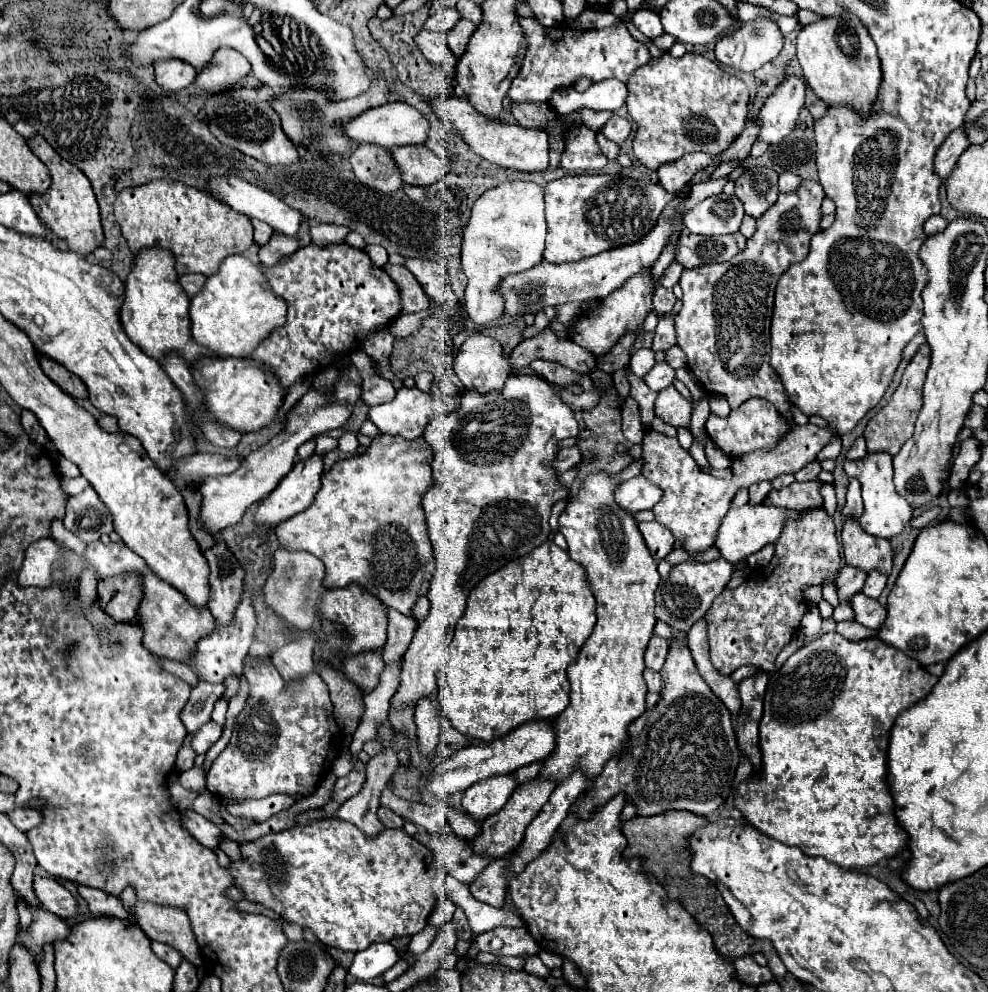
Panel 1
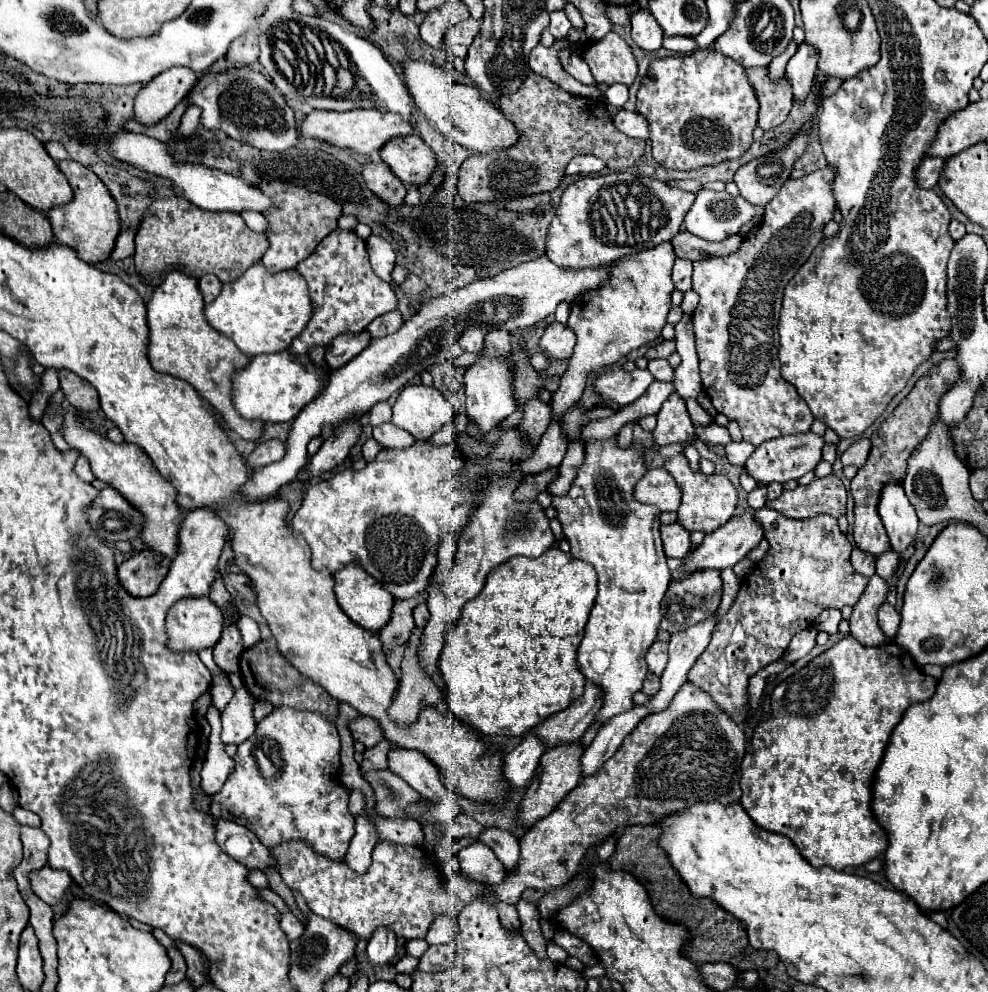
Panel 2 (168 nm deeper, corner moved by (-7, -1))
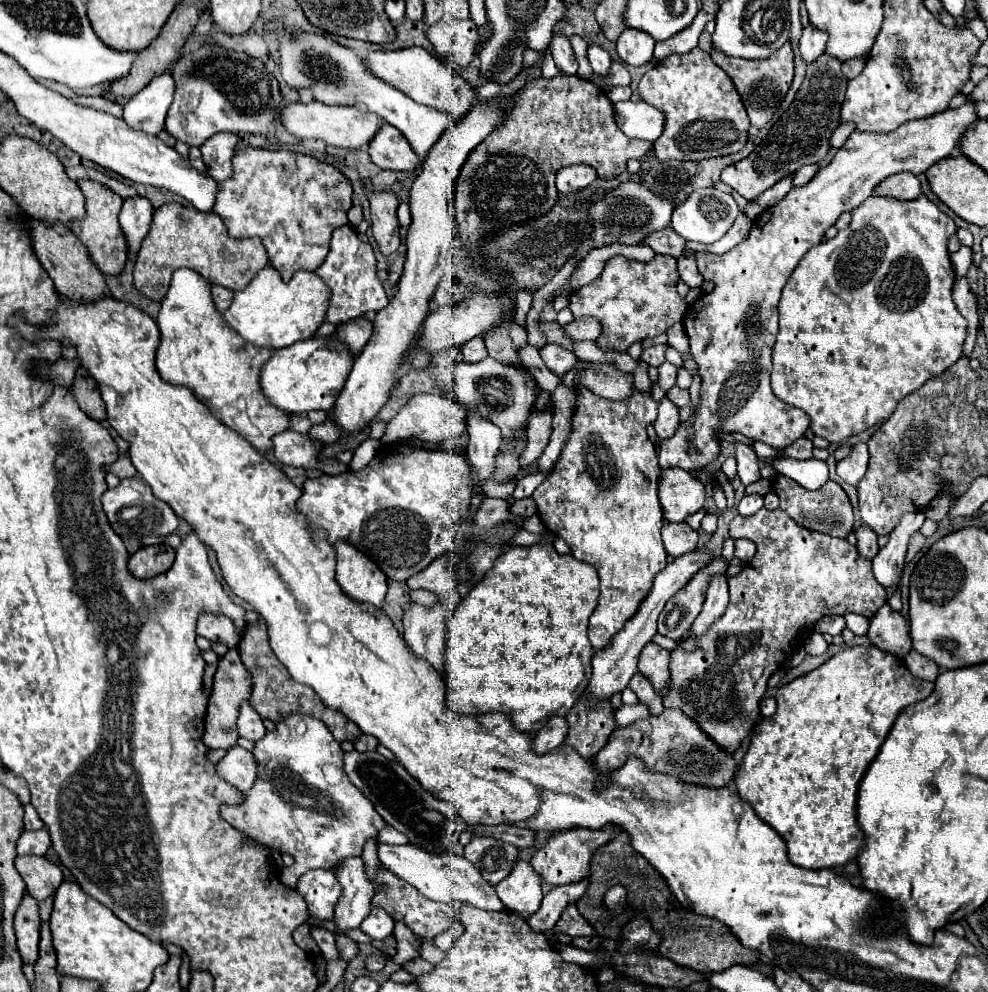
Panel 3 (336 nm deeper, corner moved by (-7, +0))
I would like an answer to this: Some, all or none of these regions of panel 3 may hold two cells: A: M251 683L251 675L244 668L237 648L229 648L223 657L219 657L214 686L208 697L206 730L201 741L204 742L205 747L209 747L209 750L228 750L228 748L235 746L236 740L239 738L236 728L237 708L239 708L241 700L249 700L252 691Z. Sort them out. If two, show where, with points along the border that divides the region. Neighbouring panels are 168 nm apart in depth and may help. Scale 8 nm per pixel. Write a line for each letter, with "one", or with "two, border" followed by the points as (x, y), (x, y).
A: one

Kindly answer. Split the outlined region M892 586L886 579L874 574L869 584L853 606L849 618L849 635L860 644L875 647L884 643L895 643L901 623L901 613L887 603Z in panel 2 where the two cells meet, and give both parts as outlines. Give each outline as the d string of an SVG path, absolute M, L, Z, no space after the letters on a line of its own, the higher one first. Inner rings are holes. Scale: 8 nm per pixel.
M874 574L860 600L853 606L849 618L849 635L856 638L860 644L875 647L888 642L878 625L877 613L880 606L887 603L891 587L886 583L886 579Z
M889 603L882 604L877 613L878 625L889 643L895 643L901 623L901 613Z

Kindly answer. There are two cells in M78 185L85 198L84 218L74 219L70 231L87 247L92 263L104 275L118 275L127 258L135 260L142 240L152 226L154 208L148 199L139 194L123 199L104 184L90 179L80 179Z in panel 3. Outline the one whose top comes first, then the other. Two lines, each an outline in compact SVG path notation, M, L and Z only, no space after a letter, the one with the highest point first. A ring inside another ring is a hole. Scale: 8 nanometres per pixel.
M80 179L77 182L85 198L85 214L84 218L72 220L69 229L87 247L92 263L104 276L118 275L127 260L127 245L119 225L123 197L114 193L108 186L90 179Z
M139 194L123 199L119 213L119 225L127 245L127 258L135 260L142 240L152 226L154 208L148 199Z

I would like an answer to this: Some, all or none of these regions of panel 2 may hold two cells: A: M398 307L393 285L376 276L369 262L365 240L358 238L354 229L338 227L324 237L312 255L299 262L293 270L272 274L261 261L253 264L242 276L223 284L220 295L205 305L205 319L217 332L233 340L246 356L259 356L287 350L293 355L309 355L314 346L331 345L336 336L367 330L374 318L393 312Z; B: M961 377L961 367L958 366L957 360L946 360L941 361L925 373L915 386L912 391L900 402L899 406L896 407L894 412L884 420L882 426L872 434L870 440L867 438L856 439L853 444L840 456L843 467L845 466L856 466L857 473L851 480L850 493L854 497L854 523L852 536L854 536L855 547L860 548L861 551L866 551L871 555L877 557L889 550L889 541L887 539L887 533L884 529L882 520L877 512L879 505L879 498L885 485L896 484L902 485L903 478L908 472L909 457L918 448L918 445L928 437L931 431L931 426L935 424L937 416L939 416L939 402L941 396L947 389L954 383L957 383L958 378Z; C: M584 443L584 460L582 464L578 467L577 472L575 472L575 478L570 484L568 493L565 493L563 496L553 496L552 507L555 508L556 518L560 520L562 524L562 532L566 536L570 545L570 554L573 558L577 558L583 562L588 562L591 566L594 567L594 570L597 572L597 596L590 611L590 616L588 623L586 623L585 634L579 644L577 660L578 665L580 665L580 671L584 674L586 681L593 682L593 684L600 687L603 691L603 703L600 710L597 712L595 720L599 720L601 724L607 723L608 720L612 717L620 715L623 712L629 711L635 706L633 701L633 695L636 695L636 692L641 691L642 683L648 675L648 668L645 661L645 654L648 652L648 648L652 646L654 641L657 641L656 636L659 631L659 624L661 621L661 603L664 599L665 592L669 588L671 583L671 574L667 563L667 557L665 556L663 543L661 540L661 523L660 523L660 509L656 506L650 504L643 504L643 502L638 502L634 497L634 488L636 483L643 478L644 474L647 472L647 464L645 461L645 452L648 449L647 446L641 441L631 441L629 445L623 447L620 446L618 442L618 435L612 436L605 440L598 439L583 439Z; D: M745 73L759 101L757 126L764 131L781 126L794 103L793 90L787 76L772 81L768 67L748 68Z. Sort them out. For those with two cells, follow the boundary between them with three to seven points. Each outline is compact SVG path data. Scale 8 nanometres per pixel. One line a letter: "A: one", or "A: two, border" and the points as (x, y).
A: two, border (294, 269), (305, 279), (313, 310), (307, 324), (291, 342), (289, 348)
B: two, border (870, 439), (867, 458), (857, 469)
C: one
D: one

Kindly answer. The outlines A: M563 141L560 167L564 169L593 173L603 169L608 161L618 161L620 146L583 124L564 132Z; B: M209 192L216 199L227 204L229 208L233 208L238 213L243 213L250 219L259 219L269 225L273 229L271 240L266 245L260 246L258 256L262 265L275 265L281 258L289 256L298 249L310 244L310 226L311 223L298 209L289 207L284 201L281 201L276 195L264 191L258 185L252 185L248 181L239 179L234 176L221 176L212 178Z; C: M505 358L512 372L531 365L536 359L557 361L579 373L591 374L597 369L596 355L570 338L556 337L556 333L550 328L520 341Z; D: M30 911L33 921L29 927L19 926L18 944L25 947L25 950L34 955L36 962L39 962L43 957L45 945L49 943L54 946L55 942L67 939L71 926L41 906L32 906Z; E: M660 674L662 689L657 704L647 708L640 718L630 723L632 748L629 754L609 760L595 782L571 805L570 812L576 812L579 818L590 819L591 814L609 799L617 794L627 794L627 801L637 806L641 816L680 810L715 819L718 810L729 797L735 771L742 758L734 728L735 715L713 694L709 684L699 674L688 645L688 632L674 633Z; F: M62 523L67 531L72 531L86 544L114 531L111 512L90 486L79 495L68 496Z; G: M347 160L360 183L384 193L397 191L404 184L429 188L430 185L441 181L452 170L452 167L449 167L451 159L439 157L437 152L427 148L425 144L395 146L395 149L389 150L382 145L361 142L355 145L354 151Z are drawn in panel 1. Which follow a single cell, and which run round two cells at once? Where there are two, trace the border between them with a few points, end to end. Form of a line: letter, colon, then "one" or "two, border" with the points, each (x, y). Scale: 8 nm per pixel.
A: two, border (597, 132), (596, 140), (598, 147), (608, 160)
B: two, border (305, 217), (299, 226), (299, 230), (292, 236), (287, 236), (281, 232), (274, 232)
C: one
D: one
E: one
F: one
G: two, border (391, 150), (390, 154), (400, 170), (401, 180), (404, 183)

